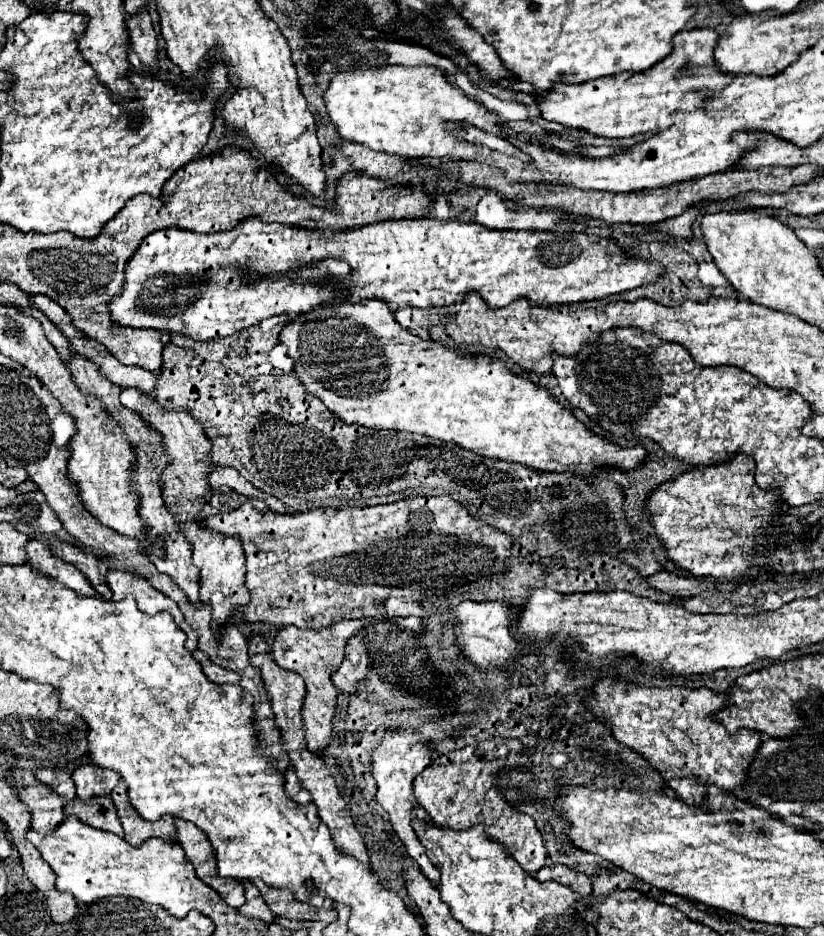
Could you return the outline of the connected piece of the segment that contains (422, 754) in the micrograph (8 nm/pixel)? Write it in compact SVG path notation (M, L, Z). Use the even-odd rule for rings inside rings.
M388 730L384 732L384 738L380 742L380 746L374 750L372 754L372 774L374 774L374 780L378 784L378 794L376 794L376 800L378 804L388 812L390 816L390 822L392 822L392 828L394 832L398 834L398 838L402 840L408 856L412 860L416 860L416 864L420 866L422 874L434 884L434 888L438 888L438 880L440 880L440 872L434 864L430 864L428 856L426 856L426 850L424 846L420 844L414 828L412 828L412 822L414 820L424 820L424 822L432 822L428 812L414 804L414 792L412 792L412 780L434 760L434 750L428 746L428 744L422 744L418 734L412 732L412 730Z

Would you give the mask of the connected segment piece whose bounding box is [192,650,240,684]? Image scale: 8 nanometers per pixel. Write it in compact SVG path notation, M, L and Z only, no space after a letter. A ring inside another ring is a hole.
M194 650L192 656L202 664L202 670L204 670L204 674L208 676L208 680L212 680L212 682L216 682L216 684L238 684L238 682L240 682L240 676L232 676L230 670L216 666L216 664L210 662L210 658L208 658L206 654L202 654L200 650Z

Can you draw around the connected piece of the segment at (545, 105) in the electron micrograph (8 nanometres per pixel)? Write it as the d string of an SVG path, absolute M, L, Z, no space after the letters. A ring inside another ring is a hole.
M712 28L684 30L674 36L674 50L650 70L638 74L618 74L586 84L552 84L544 94L536 94L540 116L558 122L564 128L588 130L604 138L628 138L642 132L658 132L670 126L672 112L686 92L722 90L734 76L718 72L714 64L714 46L718 34Z

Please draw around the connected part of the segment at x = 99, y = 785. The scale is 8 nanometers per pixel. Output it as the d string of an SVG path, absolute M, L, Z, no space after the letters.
M96 764L80 766L72 778L76 784L76 796L82 800L88 800L94 796L108 796L120 780L118 772L98 768Z

